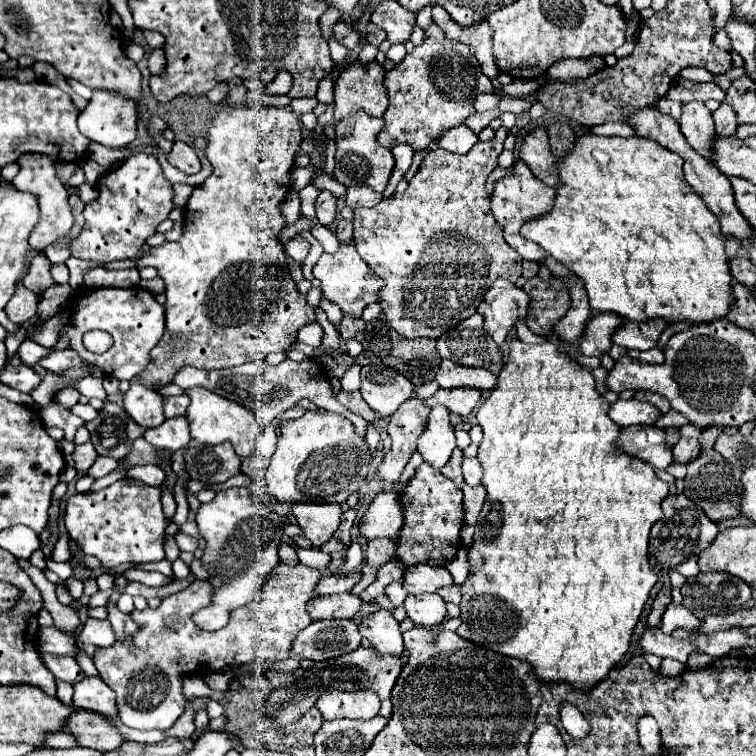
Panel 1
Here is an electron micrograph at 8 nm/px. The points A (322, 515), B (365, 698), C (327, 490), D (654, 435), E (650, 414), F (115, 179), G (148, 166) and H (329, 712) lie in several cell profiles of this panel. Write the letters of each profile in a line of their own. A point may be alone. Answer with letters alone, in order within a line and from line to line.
A
B H
C
D
E
F G

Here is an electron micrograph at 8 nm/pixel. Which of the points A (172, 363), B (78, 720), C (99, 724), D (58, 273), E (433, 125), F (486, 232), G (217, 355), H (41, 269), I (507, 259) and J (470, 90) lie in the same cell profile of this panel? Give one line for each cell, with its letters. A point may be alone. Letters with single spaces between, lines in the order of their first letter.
A G
B C
D
E J
F I
H

